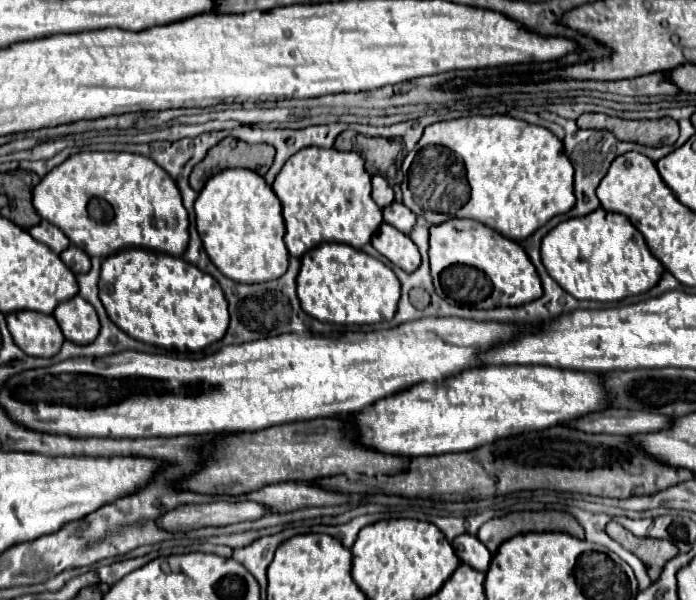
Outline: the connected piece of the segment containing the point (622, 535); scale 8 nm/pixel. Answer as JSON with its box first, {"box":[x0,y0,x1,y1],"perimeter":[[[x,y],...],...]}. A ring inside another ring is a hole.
{"box":[607,522,677,582],"perimeter":[[[609,522],[607,524],[607,534],[617,540],[625,550],[633,552],[637,558],[643,560],[643,564],[647,566],[647,574],[651,578],[651,582],[655,582],[661,576],[663,566],[677,556],[677,546],[673,542],[667,540],[657,540],[657,538],[637,538],[633,536],[629,530],[625,530],[621,524],[617,522]]]}

